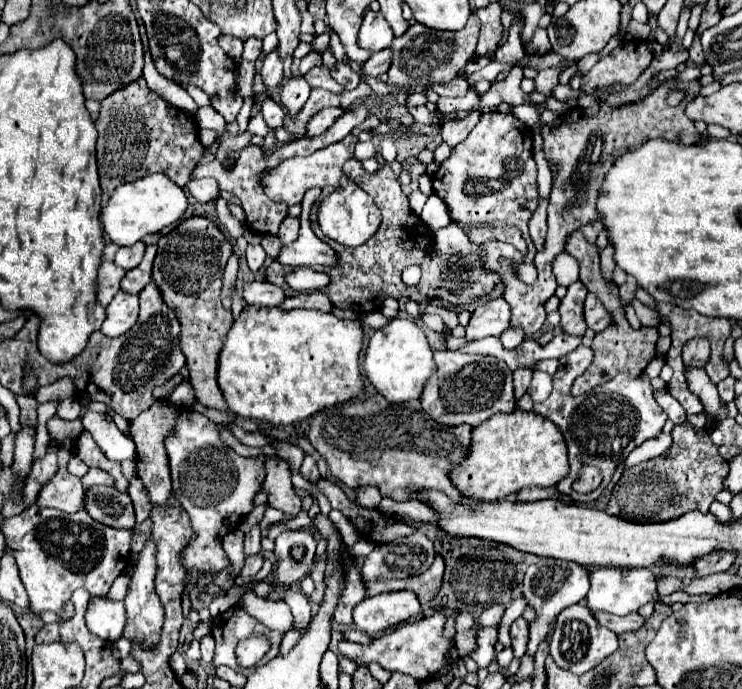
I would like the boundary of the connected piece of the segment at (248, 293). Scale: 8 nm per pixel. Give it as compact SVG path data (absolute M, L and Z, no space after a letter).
M246 282L244 284L244 300L254 306L278 306L284 300L284 292L280 286L270 282Z

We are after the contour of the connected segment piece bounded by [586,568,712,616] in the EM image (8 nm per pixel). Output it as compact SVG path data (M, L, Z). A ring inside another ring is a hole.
M596 568L590 574L590 592L586 596L586 606L590 610L600 610L600 612L608 612L608 614L618 614L618 616L626 616L630 612L636 612L640 606L648 604L648 602L662 602L662 604L674 604L681 602L708 602L712 598L709 594L688 595L685 592L678 591L667 596L658 596L656 592L656 580L652 576L652 570L648 568Z

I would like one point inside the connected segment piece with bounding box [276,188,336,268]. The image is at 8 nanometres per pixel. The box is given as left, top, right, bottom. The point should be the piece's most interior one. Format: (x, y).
(308, 250)

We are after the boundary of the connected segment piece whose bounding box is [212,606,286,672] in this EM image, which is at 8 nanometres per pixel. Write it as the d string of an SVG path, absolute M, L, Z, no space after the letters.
M232 606L230 610L218 614L212 620L212 638L216 640L216 656L214 656L214 666L228 666L232 670L244 670L236 664L236 644L248 636L248 634L266 634L272 642L272 648L266 658L276 658L280 652L280 642L286 632L274 632L266 630L264 624L260 624L256 618L252 618L242 606Z

